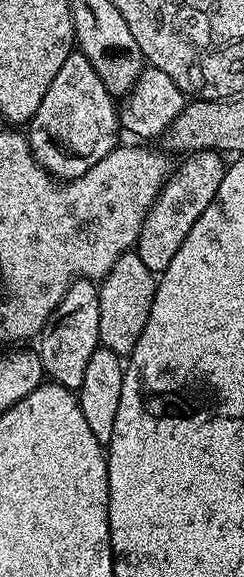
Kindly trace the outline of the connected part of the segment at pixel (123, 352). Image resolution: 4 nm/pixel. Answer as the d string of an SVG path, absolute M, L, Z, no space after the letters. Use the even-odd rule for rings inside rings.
M134 251L123 253L118 263L110 267L110 271L98 285L98 335L103 348L114 351L122 359L134 351L142 335L142 327L146 327L146 319L150 319L157 280L157 274L151 273Z

